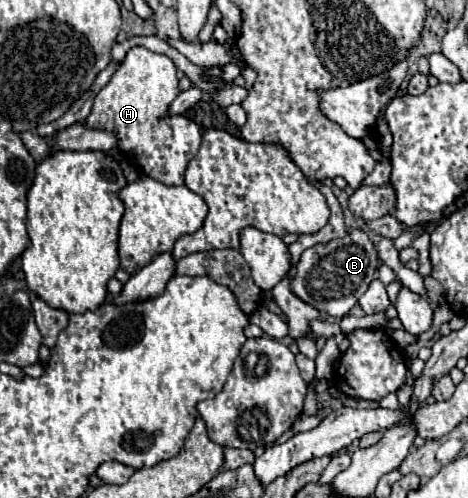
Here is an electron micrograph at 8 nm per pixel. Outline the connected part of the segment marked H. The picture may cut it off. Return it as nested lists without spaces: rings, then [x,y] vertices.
[[[132,47],[110,83],[94,97],[92,113],[86,117],[88,129],[114,131],[118,149],[126,153],[142,171],[164,185],[182,185],[190,159],[198,153],[202,133],[200,127],[185,115],[168,115],[170,103],[178,95],[176,65],[170,57]]]

